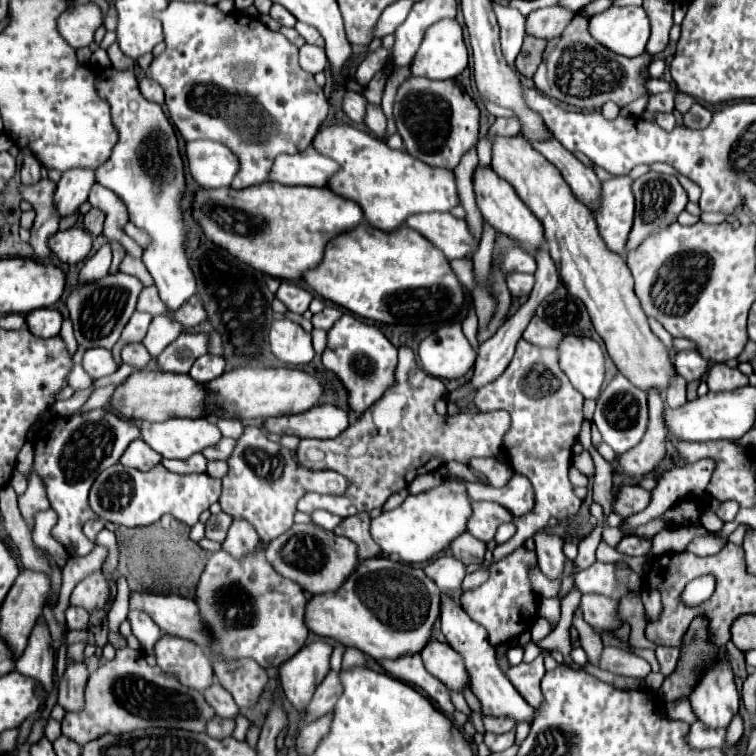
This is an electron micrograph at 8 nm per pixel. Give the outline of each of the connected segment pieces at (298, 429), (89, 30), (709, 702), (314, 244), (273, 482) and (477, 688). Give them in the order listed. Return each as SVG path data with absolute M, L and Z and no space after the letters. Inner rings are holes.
M320 404L310 412L266 418L264 430L274 434L294 434L300 438L334 438L348 426L348 412L332 404Z
M96 2L72 6L58 18L58 30L72 48L84 48L94 40L94 32L102 26L102 10Z
M728 656L722 668L710 668L710 672L702 676L702 684L694 688L694 696L690 696L690 702L698 720L702 720L706 726L726 728L730 724L732 716L740 708L740 696L734 684Z
M278 182L256 184L254 188L244 188L244 190L200 188L192 198L192 216L208 240L214 240L214 244L226 248L234 258L242 260L250 268L280 280L300 280L304 270L320 264L324 246L334 234L352 230L362 222L360 206L352 200L336 196L328 188L284 186Z
M246 428L242 438L238 440L230 460L230 472L222 480L222 496L220 506L222 512L230 514L232 518L240 518L250 522L260 542L266 544L276 536L284 534L294 524L296 504L306 492L318 494L342 494L348 488L348 480L334 470L308 470L298 464L292 450L268 442L266 434L260 428ZM262 452L262 456L260 456Z
M450 598L442 600L442 608L440 608L440 622L442 622L442 634L446 636L446 642L462 656L466 672L470 676L470 688L474 692L474 696L480 702L482 708L482 716L510 716L516 722L532 722L534 718L534 708L530 708L530 704L526 704L526 700L522 700L522 696L514 690L514 686L510 684L510 680L506 678L506 674L500 670L498 662L496 662L496 650L494 646L488 642L488 634L486 630L476 624L456 602L452 602Z

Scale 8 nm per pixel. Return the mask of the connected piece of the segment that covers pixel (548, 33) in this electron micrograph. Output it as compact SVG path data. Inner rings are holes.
M550 6L550 8L540 8L532 12L526 18L526 32L536 38L556 38L564 32L566 24L576 16L576 12L570 12L568 8L562 6Z

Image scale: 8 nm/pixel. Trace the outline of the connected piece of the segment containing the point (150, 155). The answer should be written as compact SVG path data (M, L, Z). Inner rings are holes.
M114 66L98 68L96 92L110 104L110 118L118 130L118 144L106 164L96 170L96 182L116 192L118 198L128 206L130 222L134 222L138 228L144 228L152 238L152 244L144 250L142 260L152 274L154 284L158 286L160 298L166 304L166 314L152 318L142 344L152 358L156 358L184 332L184 326L176 324L172 314L196 292L196 280L184 254L186 230L180 212L180 198L184 194L184 164L170 120L158 104L148 102L138 92L134 70L118 70Z

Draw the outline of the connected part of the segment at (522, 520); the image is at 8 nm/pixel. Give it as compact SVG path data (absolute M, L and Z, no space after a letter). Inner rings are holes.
M518 340L516 354L510 366L498 376L494 382L482 386L474 394L474 402L478 410L508 410L512 416L512 426L504 438L504 452L512 468L524 476L538 492L538 502L534 502L534 512L520 516L516 520L516 534L504 544L494 548L494 560L514 552L524 540L532 538L532 534L540 528L548 526L550 516L558 522L566 520L566 516L574 516L582 504L582 500L572 492L572 484L568 480L568 468L572 458L572 444L582 426L582 402L578 390L572 388L570 380L558 366L558 352L554 348L540 348L526 340Z

